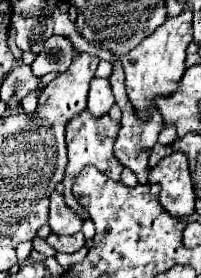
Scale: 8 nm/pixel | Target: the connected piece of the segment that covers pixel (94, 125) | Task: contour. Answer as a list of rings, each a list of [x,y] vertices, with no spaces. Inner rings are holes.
[[[88,111],[80,113],[78,117],[70,119],[66,125],[66,147],[68,147],[68,167],[66,167],[66,175],[64,175],[64,199],[66,203],[72,207],[72,211],[76,211],[84,221],[88,219],[88,213],[84,207],[78,205],[78,201],[72,195],[72,185],[76,175],[86,167],[86,165],[94,165],[100,173],[104,173],[106,177],[110,177],[112,181],[120,181],[120,173],[122,173],[122,163],[118,163],[118,159],[114,157],[114,141],[118,137],[118,129],[120,125],[116,121],[110,119],[110,115],[102,115],[102,117],[94,117]]]

